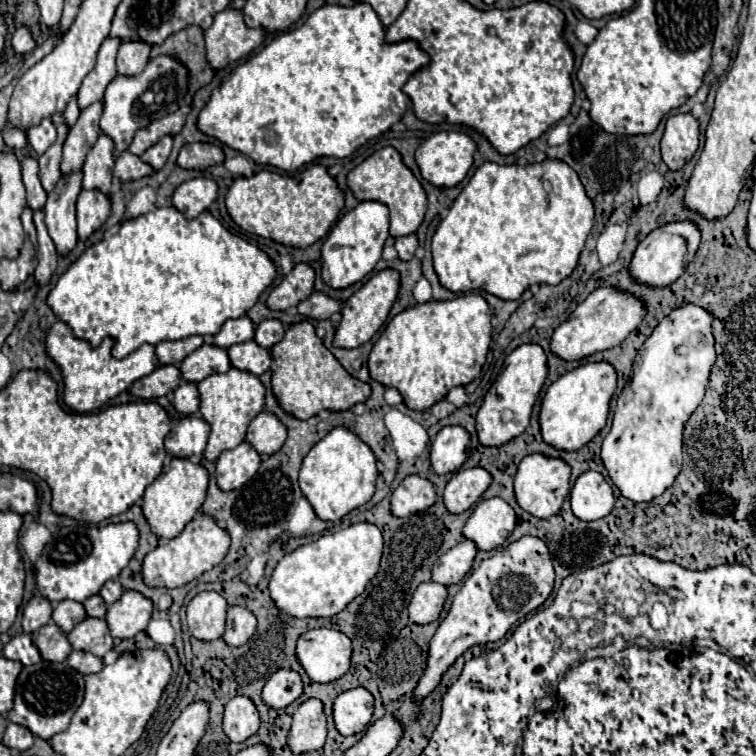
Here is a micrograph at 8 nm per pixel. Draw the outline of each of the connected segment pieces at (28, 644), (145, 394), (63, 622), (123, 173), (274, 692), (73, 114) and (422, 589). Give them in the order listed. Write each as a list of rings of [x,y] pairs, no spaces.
[[[18,634],[18,636],[14,636],[14,638],[4,646],[2,654],[4,654],[6,658],[10,658],[10,660],[22,662],[24,666],[30,666],[30,664],[32,664],[34,654],[36,654],[36,660],[40,660],[40,652],[38,652],[38,648],[34,646],[30,634]]]
[[[166,364],[166,366],[158,366],[152,374],[136,380],[132,384],[132,394],[144,400],[154,400],[154,398],[166,396],[172,390],[176,390],[180,382],[182,382],[182,374],[178,366]]]
[[[62,600],[58,604],[54,604],[54,614],[52,620],[64,630],[70,632],[78,622],[82,622],[86,618],[86,610],[84,604],[74,602],[74,600]]]
[[[124,152],[116,158],[116,166],[114,166],[114,176],[120,178],[122,182],[126,180],[140,180],[144,176],[152,176],[154,168],[148,166],[146,162],[142,162],[138,156]]]
[[[288,668],[276,670],[268,678],[268,682],[262,690],[264,702],[272,708],[278,708],[278,710],[292,704],[300,694],[302,694],[302,678],[298,672],[288,670]]]
[[[72,98],[72,102],[70,102],[70,104],[66,106],[66,110],[64,110],[64,122],[66,122],[68,130],[76,124],[78,114],[80,114],[80,110],[78,110],[78,102],[76,102],[76,98]]]
[[[422,582],[418,590],[412,596],[412,602],[408,606],[410,612],[410,622],[414,624],[430,624],[438,620],[444,602],[446,602],[448,590],[446,586],[438,582]]]

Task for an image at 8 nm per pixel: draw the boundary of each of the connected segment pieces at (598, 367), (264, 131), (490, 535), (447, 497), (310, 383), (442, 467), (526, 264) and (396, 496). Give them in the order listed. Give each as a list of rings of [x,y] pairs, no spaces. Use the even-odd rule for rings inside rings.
[[[586,362],[548,386],[540,408],[540,430],[544,442],[560,450],[578,450],[588,444],[606,424],[616,380],[616,370],[610,362]]]
[[[366,2],[354,6],[326,4],[314,10],[300,28],[278,34],[212,90],[210,102],[198,116],[198,128],[250,156],[256,164],[270,164],[284,172],[296,172],[320,156],[350,156],[356,148],[400,122],[410,102],[402,86],[412,72],[428,64],[428,54],[416,40],[388,44],[384,34],[384,24]]]
[[[490,498],[490,500],[482,500],[474,508],[472,516],[468,518],[468,522],[464,526],[464,536],[468,540],[474,540],[480,550],[494,550],[506,542],[506,538],[510,536],[514,526],[516,526],[516,512],[512,510],[512,506],[508,502],[504,502],[502,498]]]
[[[462,468],[454,474],[444,490],[444,502],[452,514],[468,510],[492,484],[492,476],[484,468]]]
[[[308,320],[292,324],[270,352],[274,360],[272,390],[280,406],[298,420],[308,420],[320,410],[350,410],[354,404],[366,402],[370,396],[370,386],[342,368],[334,354],[316,336],[314,326]]]
[[[444,426],[432,442],[432,468],[438,474],[456,472],[470,456],[470,434],[462,426]]]
[[[544,160],[540,164],[526,164],[526,166],[520,166],[520,164],[508,164],[508,166],[500,166],[500,164],[494,164],[494,162],[484,162],[476,172],[474,176],[470,178],[470,182],[464,186],[464,190],[458,194],[458,198],[454,200],[448,216],[440,222],[438,230],[434,232],[432,236],[432,258],[434,258],[434,268],[436,268],[436,274],[440,278],[440,284],[452,292],[468,292],[468,290],[480,290],[480,292],[490,292],[502,300],[518,300],[522,296],[524,290],[528,290],[532,284],[560,284],[564,278],[568,278],[572,274],[572,270],[576,268],[578,264],[578,256],[584,248],[584,242],[590,234],[594,226],[594,202],[588,198],[578,174],[562,160]],[[544,180],[550,180],[552,184],[552,192],[546,192],[542,188],[542,182]]]
[[[418,474],[406,476],[400,486],[392,492],[392,514],[412,516],[428,510],[436,502],[436,488],[428,478]]]

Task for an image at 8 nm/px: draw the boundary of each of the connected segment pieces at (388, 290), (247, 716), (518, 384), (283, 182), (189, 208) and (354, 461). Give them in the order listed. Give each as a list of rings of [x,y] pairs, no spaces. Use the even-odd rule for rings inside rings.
[[[384,268],[384,270],[376,272],[372,278],[368,278],[344,302],[342,320],[340,320],[340,324],[336,328],[336,336],[334,336],[334,346],[340,346],[340,348],[356,348],[356,346],[368,342],[378,332],[378,328],[386,322],[392,304],[398,298],[398,290],[400,290],[400,274],[398,274],[398,270]]]
[[[234,696],[224,710],[222,728],[232,742],[244,742],[260,728],[260,714],[246,696]]]
[[[522,344],[506,358],[504,372],[490,386],[490,390],[484,396],[484,402],[478,410],[478,416],[476,416],[476,430],[478,430],[480,444],[500,446],[500,444],[510,442],[512,438],[520,436],[528,428],[532,408],[538,400],[538,394],[540,394],[544,382],[546,382],[546,376],[548,376],[548,360],[546,360],[546,352],[538,344]],[[504,410],[512,410],[514,420],[504,422],[502,420]]]
[[[310,164],[296,174],[260,170],[250,178],[234,180],[226,194],[226,208],[232,220],[246,232],[272,238],[286,246],[306,248],[324,238],[338,220],[344,208],[344,192],[322,164]]]
[[[192,178],[182,182],[172,196],[172,204],[186,216],[196,218],[218,196],[218,184],[210,178]]]
[[[344,426],[328,432],[304,458],[300,470],[300,488],[312,502],[316,516],[322,520],[340,520],[350,510],[366,504],[376,490],[376,458],[368,444],[364,444],[354,432]]]

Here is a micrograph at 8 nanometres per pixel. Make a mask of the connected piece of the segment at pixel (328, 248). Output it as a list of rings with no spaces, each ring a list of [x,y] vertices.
[[[374,200],[360,202],[354,210],[346,212],[332,232],[328,234],[324,246],[322,246],[322,278],[332,288],[346,288],[356,282],[360,282],[366,274],[372,272],[376,262],[382,256],[382,248],[390,228],[388,220],[388,206]]]

